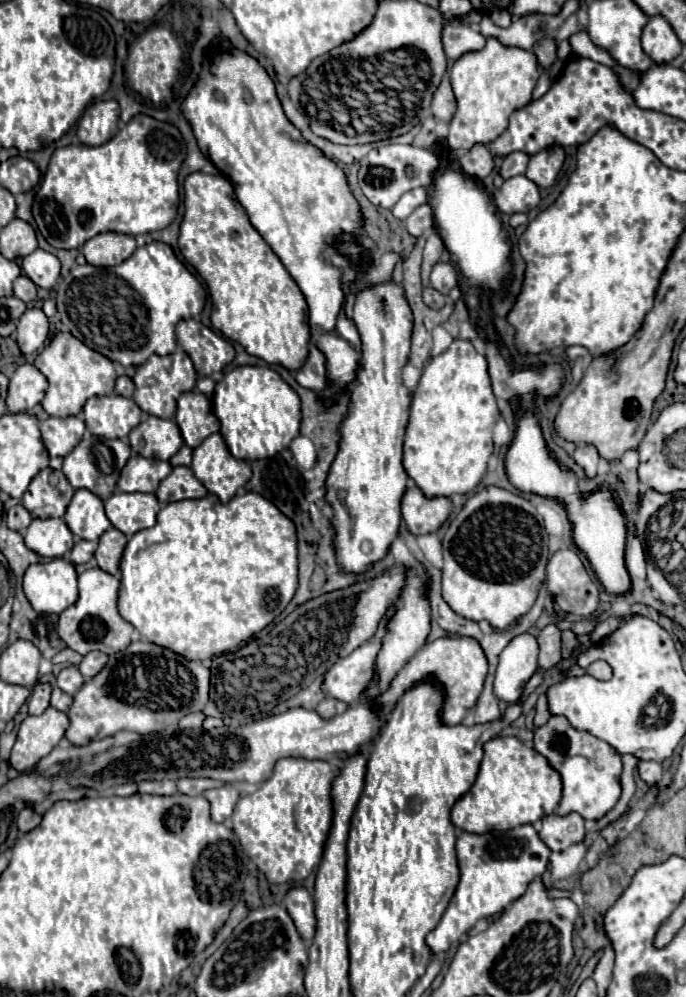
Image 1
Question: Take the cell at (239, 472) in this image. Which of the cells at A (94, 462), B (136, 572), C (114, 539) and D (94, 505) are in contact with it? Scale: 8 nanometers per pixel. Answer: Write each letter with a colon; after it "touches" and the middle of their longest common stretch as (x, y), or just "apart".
A: apart
B: touches (221, 500)
C: apart
D: apart

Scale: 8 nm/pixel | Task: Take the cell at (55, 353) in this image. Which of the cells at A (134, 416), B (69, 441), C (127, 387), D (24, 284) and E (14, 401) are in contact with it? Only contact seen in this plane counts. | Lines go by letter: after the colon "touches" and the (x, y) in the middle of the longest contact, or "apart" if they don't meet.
A: touches (94, 396)
B: touches (63, 417)
C: touches (114, 383)
D: apart
E: touches (46, 380)

